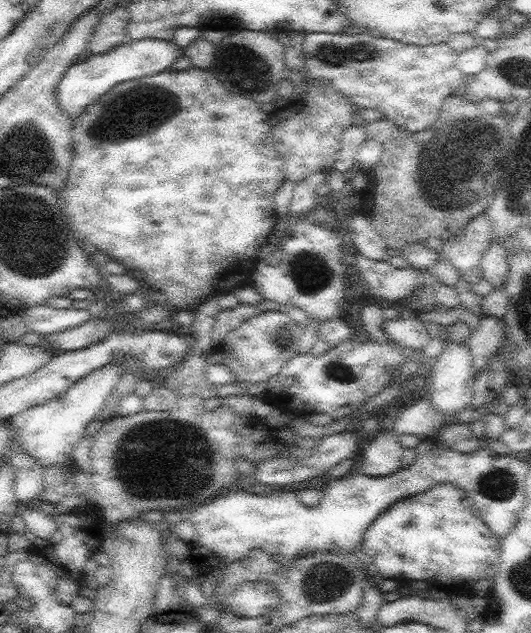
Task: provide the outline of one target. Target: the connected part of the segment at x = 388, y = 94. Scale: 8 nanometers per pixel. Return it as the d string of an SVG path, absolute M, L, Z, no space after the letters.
M313 32L305 35L303 43L309 78L319 79L346 94L358 110L372 108L382 118L392 120L409 132L416 133L429 128L438 118L443 103L455 92L462 92L468 77L456 65L458 54L448 42L421 46L407 44L392 38L381 38L369 34L330 34Z

